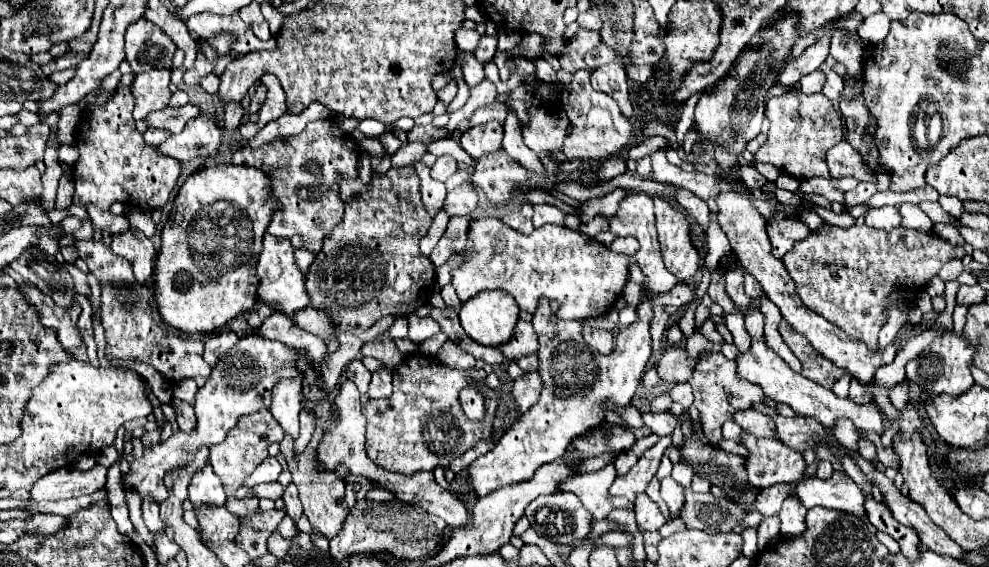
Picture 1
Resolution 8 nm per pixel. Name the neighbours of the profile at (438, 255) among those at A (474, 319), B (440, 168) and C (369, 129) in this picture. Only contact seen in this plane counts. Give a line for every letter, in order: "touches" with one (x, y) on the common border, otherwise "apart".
A: apart
B: apart
C: apart

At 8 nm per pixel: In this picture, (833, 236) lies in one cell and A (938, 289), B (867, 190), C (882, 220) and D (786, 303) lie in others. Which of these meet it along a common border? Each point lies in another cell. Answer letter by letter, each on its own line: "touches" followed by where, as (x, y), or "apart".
A: touches (929, 281)
B: apart
C: touches (879, 228)
D: touches (821, 315)

